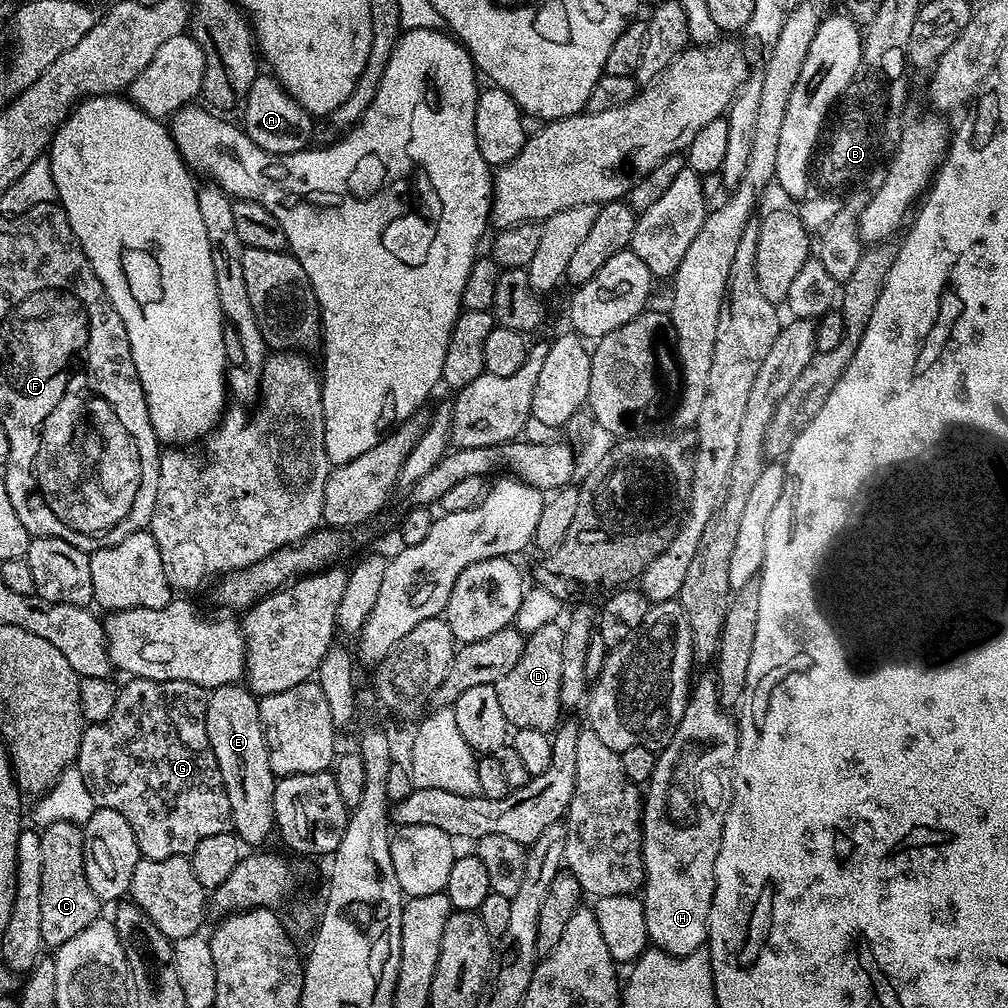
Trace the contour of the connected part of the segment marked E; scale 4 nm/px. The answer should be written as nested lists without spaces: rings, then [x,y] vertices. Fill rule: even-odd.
[[[240,682],[213,688],[208,696],[206,726],[212,753],[222,770],[224,789],[230,798],[232,828],[245,845],[260,844],[274,832],[274,790],[278,779],[270,766],[260,701]]]

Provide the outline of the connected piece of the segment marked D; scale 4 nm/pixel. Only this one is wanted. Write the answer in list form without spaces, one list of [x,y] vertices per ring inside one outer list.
[[[556,622],[527,633],[522,654],[518,662],[514,662],[514,670],[510,670],[510,674],[506,674],[496,683],[502,714],[506,714],[513,729],[525,728],[551,733],[561,723],[563,637],[564,628]]]

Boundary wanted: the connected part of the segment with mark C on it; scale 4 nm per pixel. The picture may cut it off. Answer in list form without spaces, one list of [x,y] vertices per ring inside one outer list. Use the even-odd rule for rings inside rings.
[[[49,824],[40,832],[42,842],[42,942],[49,949],[61,948],[74,934],[86,930],[101,915],[102,902],[90,890],[84,861],[84,829],[79,824]]]

